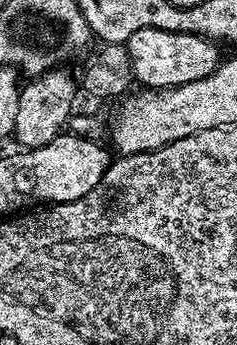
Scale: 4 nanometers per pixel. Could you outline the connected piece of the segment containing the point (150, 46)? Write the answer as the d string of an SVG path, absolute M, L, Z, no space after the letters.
M145 28L136 30L136 34L126 40L125 46L132 58L134 79L146 90L179 88L181 84L203 80L211 76L220 63L219 45L196 34Z

